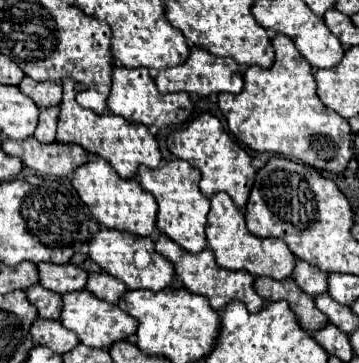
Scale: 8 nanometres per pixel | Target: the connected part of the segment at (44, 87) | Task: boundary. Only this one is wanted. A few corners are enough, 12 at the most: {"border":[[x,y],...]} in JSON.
{"border":[[25,76],[19,90],[39,108],[57,106],[59,82],[37,82]]}

